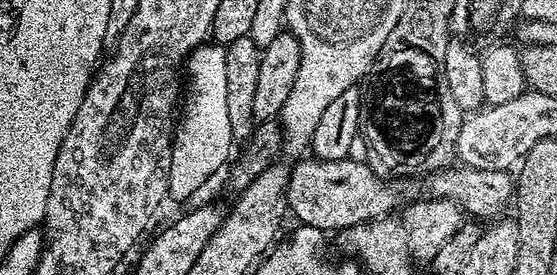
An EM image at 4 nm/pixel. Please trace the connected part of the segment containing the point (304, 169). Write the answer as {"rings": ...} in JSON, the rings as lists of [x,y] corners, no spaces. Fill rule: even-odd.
{"rings":[[[356,157],[338,161],[307,158],[291,169],[288,186],[285,188],[287,206],[289,203],[299,224],[325,233],[339,233],[368,220],[391,216],[397,210],[399,189],[379,179],[366,164],[359,163]]]}

